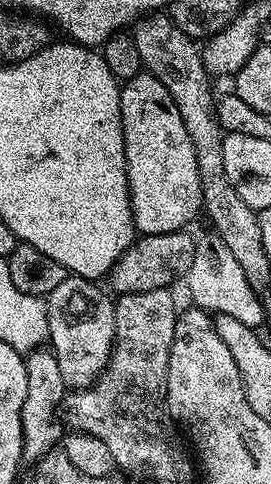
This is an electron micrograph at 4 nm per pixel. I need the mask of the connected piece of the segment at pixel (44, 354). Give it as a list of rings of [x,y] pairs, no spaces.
[[[49,348],[31,350],[25,355],[26,375],[28,376],[28,392],[24,395],[24,408],[20,412],[22,424],[22,460],[26,464],[37,464],[47,457],[59,445],[64,434],[64,422],[59,411],[66,401],[68,387],[64,384],[64,376],[60,376],[60,364],[56,364],[56,356]]]

